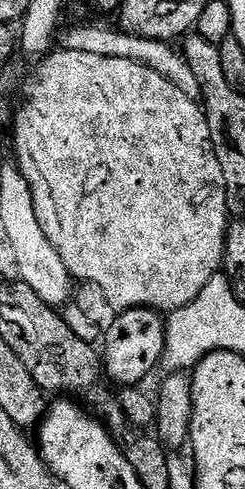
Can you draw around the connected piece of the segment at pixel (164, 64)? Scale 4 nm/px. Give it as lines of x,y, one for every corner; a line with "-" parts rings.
74,25
71,29
65,29
63,28
56,37
57,44
62,49
88,51
88,55
132,59
132,63
140,63
144,67
156,71
156,75
164,75
164,79
168,79
168,83
176,83
176,87
180,87
180,91
184,91
184,95
188,95
188,99
201,102
202,92
196,74
192,71
192,67
188,67
185,57
171,42
142,38
138,34
125,33
118,27
109,29
106,25

